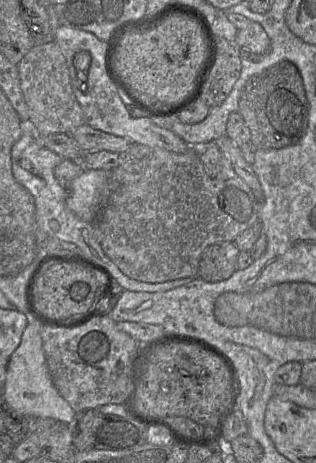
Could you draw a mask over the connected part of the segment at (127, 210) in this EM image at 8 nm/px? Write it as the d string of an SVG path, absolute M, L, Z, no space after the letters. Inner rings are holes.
M131 142L129 148L120 154L120 164L112 170L112 182L97 204L93 223L95 238L103 252L132 279L162 283L197 277L199 261L207 247L233 242L237 235L259 222L260 202L222 152L220 172L214 178L207 174L199 153L192 148L185 153L174 153Z

